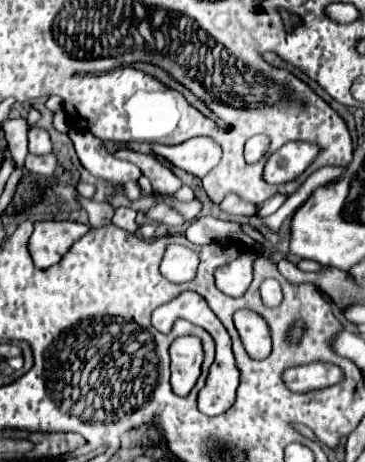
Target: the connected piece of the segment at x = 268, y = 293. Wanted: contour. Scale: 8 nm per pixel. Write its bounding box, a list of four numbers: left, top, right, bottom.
[260,279,282,307]

